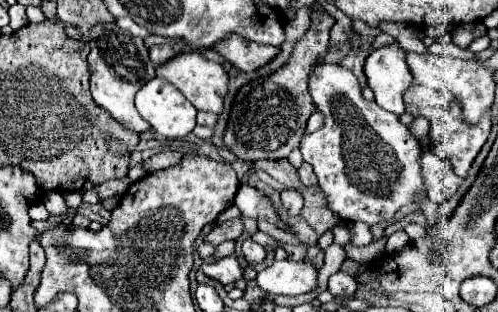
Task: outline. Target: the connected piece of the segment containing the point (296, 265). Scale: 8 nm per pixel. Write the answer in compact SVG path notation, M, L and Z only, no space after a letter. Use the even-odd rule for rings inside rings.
M274 260L270 266L258 272L256 282L268 294L304 294L316 286L318 272L306 262L294 260Z

